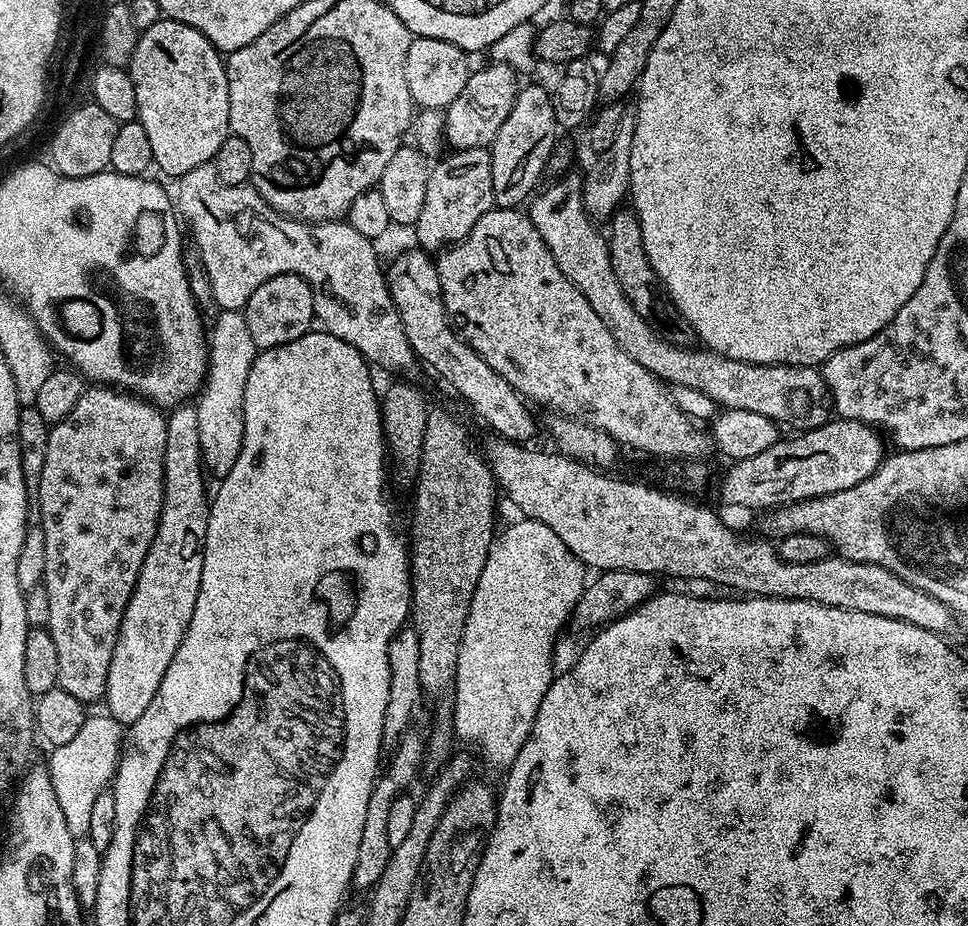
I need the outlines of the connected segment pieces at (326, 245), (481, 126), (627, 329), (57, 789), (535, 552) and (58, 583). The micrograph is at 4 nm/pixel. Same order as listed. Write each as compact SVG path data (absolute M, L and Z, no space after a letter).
M212 162L194 166L186 175L179 177L180 184L174 188L174 200L178 205L183 223L192 231L192 240L196 243L195 255L200 257L200 264L208 275L211 303L225 312L239 312L246 305L250 294L270 278L278 274L294 274L310 286L314 298L314 317L322 323L323 331L342 338L354 350L363 354L369 365L377 369L389 368L392 374L408 374L418 364L414 350L406 338L402 318L390 298L388 277L385 269L380 268L376 257L377 245L368 240L354 226L343 219L327 220L321 224L310 224L307 220L293 220L274 210L257 194L255 188L245 185L228 186L219 181Z
M489 63L478 73L469 75L466 86L445 109L445 141L456 150L491 147L516 101L520 89L516 80L517 72L505 64Z
M561 175L549 188L541 187L531 197L527 214L534 222L534 230L542 234L542 242L546 242L550 254L554 254L558 270L570 278L586 302L590 302L594 314L602 318L606 330L614 334L614 342L618 342L618 346L622 346L622 350L626 350L638 366L650 370L650 374L667 385L691 386L693 390L714 398L721 409L763 414L775 424L785 429L792 428L788 430L797 433L809 432L829 420L830 397L819 367L807 364L747 364L700 346L679 348L665 340L653 325L644 320L642 314L630 306L630 298L622 294L622 286L618 286L618 278L614 278L605 233L596 229L597 221L586 210L581 177L572 175Z
M106 712L85 717L82 729L71 742L55 745L49 762L46 762L58 806L66 818L67 828L73 837L87 835L91 817L91 807L98 794L105 791L115 777L119 764L120 750L123 747L124 726Z
M520 518L520 521L503 530L493 539L491 550L488 551L486 564L482 568L481 577L475 586L474 597L471 598L470 612L467 614L466 627L463 631L462 642L458 652L458 666L456 667L455 682L453 684L452 703L452 726L455 737L480 746L484 752L482 756L482 776L481 783L495 787L499 785L507 776L510 766L518 756L518 750L528 741L530 730L533 729L534 718L537 717L537 710L540 707L542 698L545 697L546 690L552 685L554 671L552 672L552 654L556 638L565 624L571 619L574 610L584 587L588 582L587 567L581 560L573 554L568 546L562 541L558 534L551 530L550 526L537 520Z
M111 386L85 387L82 398L56 424L51 425L46 442L46 462L42 462L42 482L38 486L38 502L40 503L40 525L46 534L46 570L42 587L46 590L46 598L50 598L50 622L46 631L54 638L54 646L58 649L58 686L66 690L66 694L74 694L85 706L103 701L106 690L106 674L110 674L110 658L114 656L114 646L118 642L118 630L122 622L122 614L126 610L126 602L130 602L130 594L138 582L138 574L142 570L142 562L146 558L146 550L150 550L150 542L154 542L154 534L158 530L158 518L162 510L164 497L164 459L166 458L166 426L165 413L155 404L140 399L123 390Z

